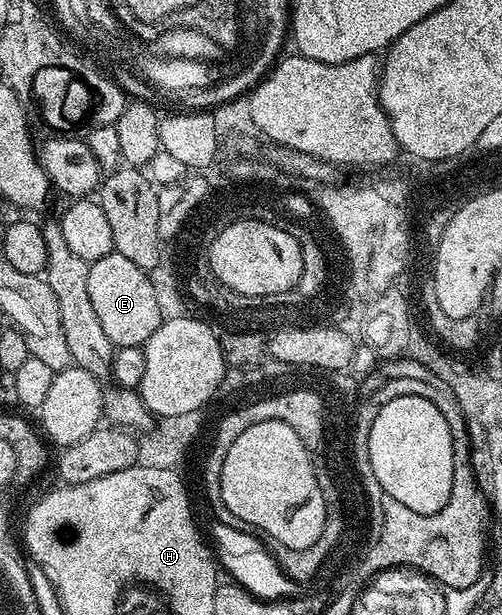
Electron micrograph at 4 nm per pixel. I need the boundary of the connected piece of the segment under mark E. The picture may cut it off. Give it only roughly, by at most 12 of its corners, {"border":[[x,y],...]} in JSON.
{"border":[[112,252],[90,263],[89,296],[117,348],[161,321],[148,271]]}

